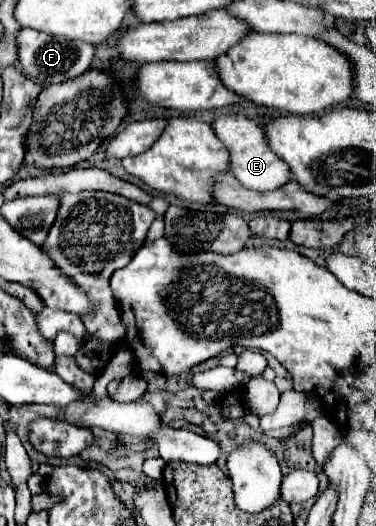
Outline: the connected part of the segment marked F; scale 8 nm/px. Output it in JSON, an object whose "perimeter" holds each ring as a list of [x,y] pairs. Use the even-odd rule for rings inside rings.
{"perimeter":[[[24,28],[18,34],[18,64],[22,72],[36,82],[42,82],[46,86],[50,84],[60,84],[70,78],[80,76],[86,72],[92,64],[96,48],[92,44],[86,44],[82,40],[68,40],[62,36],[50,36],[46,32],[38,32],[32,28]]]}

